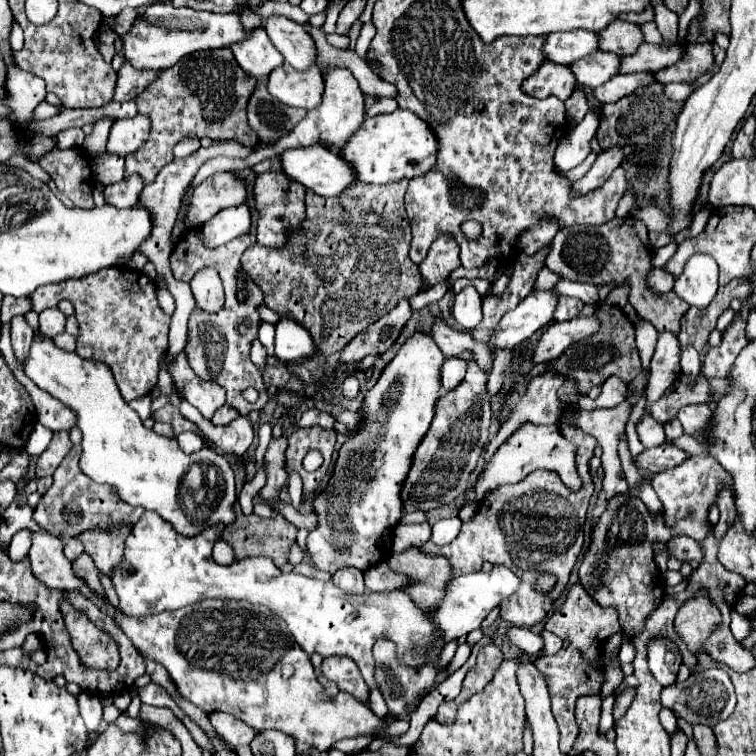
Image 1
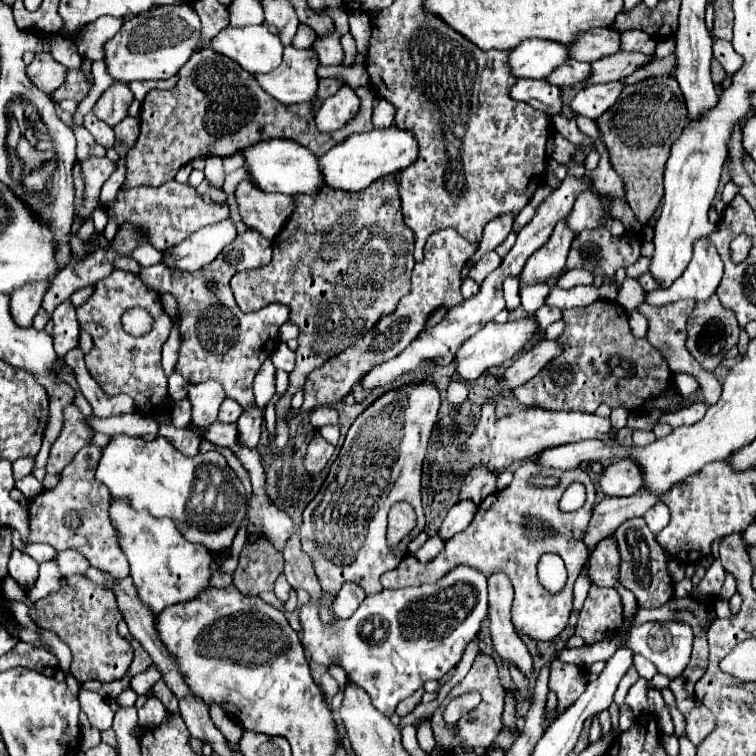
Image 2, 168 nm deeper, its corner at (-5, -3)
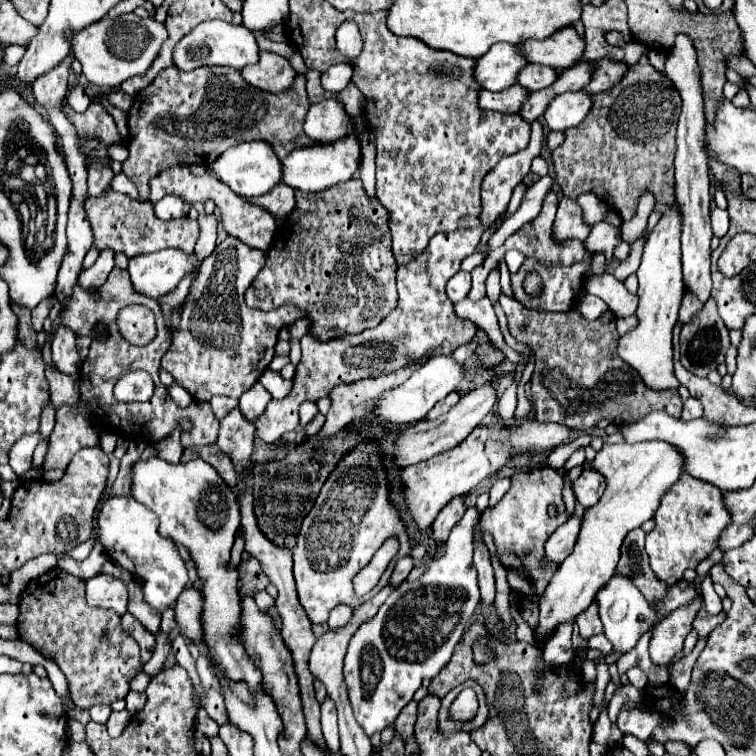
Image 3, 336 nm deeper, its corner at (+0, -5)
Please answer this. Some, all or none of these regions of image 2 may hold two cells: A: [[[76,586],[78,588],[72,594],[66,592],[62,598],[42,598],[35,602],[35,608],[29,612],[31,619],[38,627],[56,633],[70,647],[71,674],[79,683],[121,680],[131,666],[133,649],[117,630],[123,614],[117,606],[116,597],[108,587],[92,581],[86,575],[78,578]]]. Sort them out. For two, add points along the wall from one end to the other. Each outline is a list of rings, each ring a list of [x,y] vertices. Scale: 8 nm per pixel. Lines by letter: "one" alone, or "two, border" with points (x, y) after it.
A: one

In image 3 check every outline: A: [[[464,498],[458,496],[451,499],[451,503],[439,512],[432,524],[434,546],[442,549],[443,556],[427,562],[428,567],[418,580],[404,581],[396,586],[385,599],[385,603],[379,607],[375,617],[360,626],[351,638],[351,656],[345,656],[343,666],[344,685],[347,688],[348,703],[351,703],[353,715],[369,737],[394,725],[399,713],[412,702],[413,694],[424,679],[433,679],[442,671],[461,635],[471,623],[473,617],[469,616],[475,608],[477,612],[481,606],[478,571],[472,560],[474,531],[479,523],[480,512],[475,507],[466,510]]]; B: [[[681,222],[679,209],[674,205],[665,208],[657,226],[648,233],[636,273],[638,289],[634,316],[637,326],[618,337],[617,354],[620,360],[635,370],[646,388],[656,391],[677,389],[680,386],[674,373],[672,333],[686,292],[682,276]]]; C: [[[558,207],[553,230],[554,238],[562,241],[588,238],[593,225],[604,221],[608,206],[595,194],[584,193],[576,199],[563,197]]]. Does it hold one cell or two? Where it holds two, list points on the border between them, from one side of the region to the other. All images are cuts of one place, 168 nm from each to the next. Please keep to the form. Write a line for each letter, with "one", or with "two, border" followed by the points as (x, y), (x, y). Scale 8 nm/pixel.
A: two, border (466, 510), (449, 531), (442, 548)
B: one
C: two, border (576, 198), (582, 210), (582, 216), (592, 225)

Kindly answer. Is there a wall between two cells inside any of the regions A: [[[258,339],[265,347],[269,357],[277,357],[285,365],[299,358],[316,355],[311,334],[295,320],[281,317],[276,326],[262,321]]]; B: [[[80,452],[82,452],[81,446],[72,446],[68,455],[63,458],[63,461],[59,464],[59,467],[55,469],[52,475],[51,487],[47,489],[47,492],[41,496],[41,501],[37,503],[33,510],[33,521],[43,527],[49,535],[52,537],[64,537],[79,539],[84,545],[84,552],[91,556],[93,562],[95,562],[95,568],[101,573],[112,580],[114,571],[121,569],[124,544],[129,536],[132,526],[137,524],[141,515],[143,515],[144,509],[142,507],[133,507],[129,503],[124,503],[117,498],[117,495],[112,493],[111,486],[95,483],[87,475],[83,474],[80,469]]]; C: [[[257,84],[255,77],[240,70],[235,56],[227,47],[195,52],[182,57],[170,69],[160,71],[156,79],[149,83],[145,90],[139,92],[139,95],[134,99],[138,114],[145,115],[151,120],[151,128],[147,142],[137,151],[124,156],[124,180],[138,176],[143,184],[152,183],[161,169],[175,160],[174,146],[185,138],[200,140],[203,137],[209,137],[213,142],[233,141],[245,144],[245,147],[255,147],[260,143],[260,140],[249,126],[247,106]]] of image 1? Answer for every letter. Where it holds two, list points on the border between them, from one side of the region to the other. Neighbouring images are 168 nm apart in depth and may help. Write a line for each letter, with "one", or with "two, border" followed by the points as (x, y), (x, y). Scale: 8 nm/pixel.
A: two, border (275, 326), (273, 338), (275, 355)
B: two, border (131, 526), (126, 523), (109, 529), (85, 530), (75, 537)
C: one

